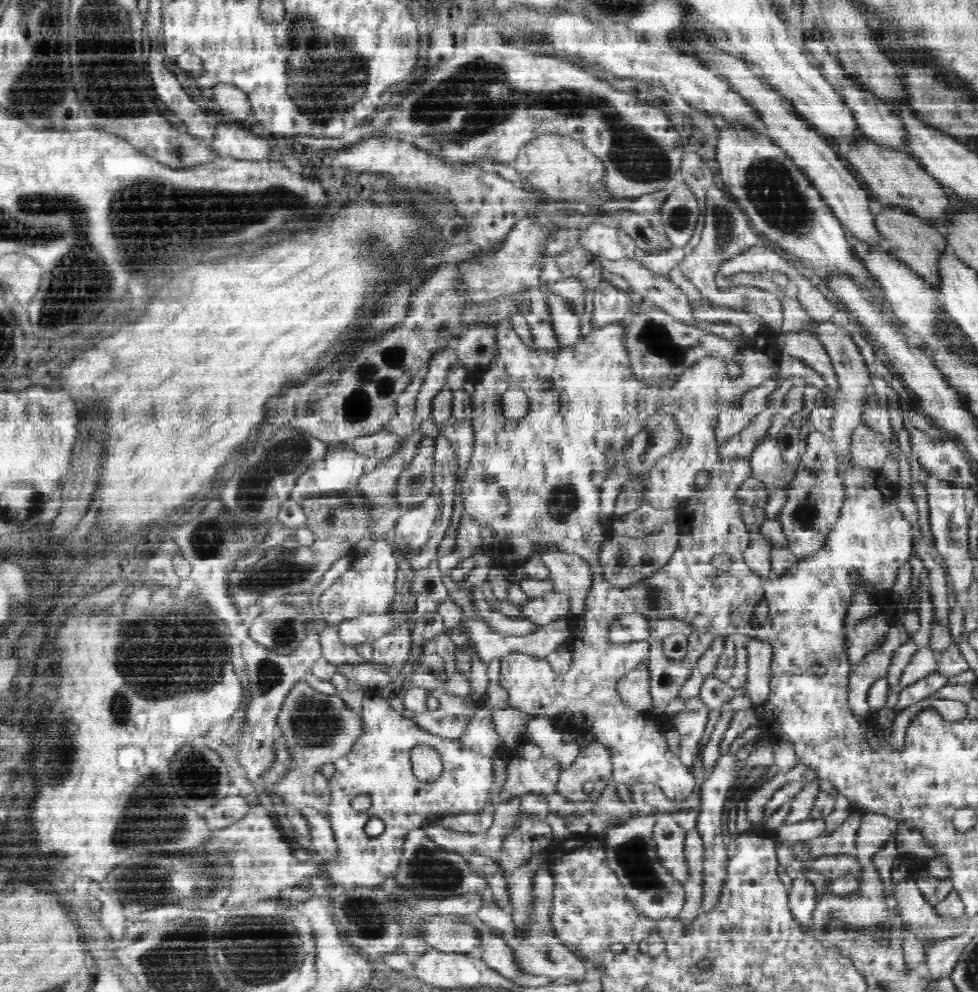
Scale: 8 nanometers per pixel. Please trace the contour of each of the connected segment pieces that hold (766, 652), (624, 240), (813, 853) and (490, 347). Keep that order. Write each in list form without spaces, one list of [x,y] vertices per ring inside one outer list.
[[[745,636],[741,643],[746,647],[748,684],[745,688],[752,704],[763,704],[770,695],[769,681],[771,677],[771,664],[774,658],[774,643],[753,636]]]
[[[600,222],[587,228],[579,244],[592,255],[606,260],[637,258],[634,242],[624,231],[614,226],[605,227]]]
[[[851,813],[828,836],[815,836],[810,840],[794,842],[792,848],[794,848],[794,857],[798,864],[821,856],[855,854],[856,834],[858,834],[862,819],[858,813]]]
[[[472,322],[470,330],[464,330],[464,334],[458,340],[458,358],[464,364],[464,368],[469,372],[470,383],[477,384],[480,374],[484,372],[484,368],[488,368],[488,364],[496,356],[498,348],[496,348],[496,326],[483,322]]]

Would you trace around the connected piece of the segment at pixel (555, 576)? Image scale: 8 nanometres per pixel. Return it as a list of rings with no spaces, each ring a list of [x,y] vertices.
[[[554,550],[542,554],[542,560],[549,568],[547,580],[556,590],[563,590],[570,597],[588,590],[589,583],[592,582],[592,573],[582,557]]]

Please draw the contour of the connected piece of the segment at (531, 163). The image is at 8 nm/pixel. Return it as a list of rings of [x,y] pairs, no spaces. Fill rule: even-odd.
[[[556,135],[535,138],[524,150],[520,150],[514,163],[515,170],[530,186],[544,190],[554,199],[572,200],[584,203],[592,210],[616,199],[608,188],[608,172],[604,161],[588,152],[580,142]]]

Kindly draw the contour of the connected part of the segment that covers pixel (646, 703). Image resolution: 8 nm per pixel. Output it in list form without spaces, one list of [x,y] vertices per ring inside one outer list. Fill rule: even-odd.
[[[645,656],[640,664],[634,668],[624,680],[620,682],[620,695],[626,703],[638,710],[648,709],[653,711],[652,696],[650,695],[650,668],[649,656]]]

